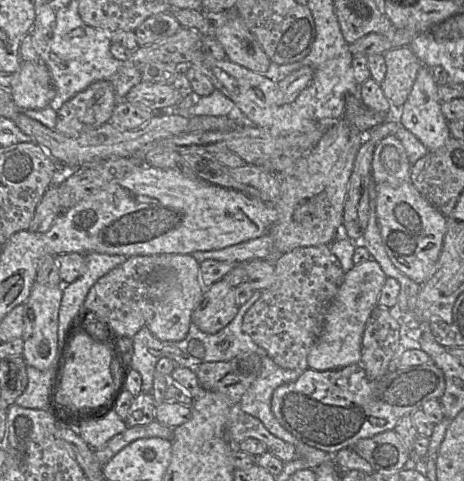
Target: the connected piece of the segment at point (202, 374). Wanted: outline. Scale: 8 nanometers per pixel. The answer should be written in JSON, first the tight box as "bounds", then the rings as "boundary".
{"bounds":[195,353,261,405],"boundary":[[[243,353],[230,361],[203,362],[195,372],[206,391],[217,392],[231,405],[239,405],[244,393],[259,376],[261,367],[259,355]]]}

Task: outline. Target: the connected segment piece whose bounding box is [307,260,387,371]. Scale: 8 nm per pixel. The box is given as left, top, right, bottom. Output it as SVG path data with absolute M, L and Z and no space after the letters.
M373 260L356 264L345 273L343 283L327 310L323 331L308 354L309 368L325 371L360 363L366 322L377 306L386 279L379 263Z

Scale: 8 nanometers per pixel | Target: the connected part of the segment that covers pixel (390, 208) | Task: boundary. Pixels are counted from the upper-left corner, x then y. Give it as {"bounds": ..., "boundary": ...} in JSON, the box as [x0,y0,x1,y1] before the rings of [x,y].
{"bounds":[375,182,447,285],"boundary":[[[387,182],[377,184],[375,212],[381,239],[389,259],[399,271],[422,285],[432,273],[439,258],[447,217],[423,197],[411,182],[405,182],[398,187],[392,187]]]}

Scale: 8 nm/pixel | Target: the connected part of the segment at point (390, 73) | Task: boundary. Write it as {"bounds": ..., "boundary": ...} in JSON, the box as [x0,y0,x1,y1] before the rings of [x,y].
{"bounds":[380,47,422,107],"boundary":[[[409,47],[393,48],[383,56],[386,74],[380,87],[391,105],[401,107],[412,90],[422,64]]]}

